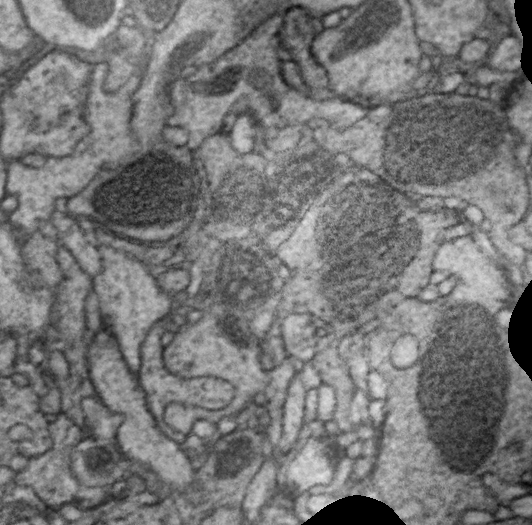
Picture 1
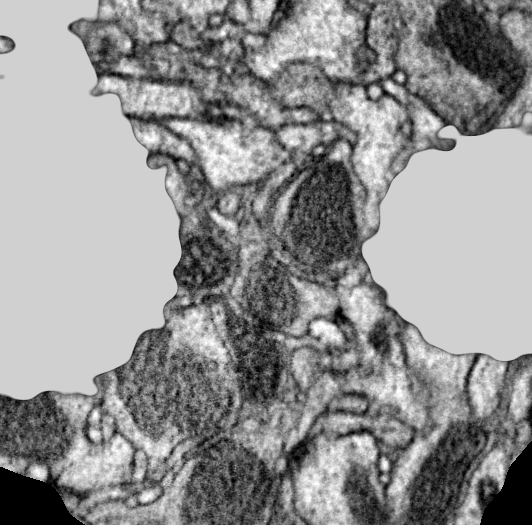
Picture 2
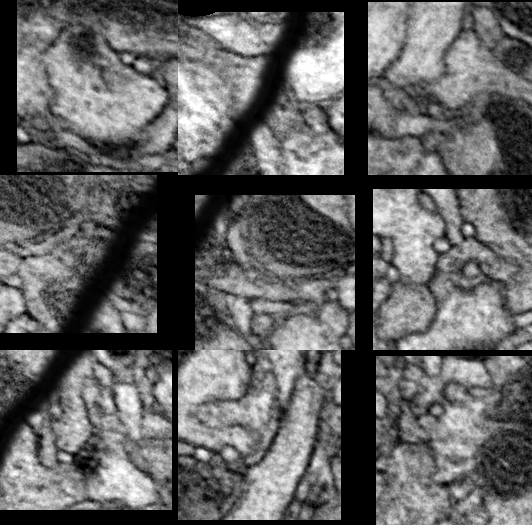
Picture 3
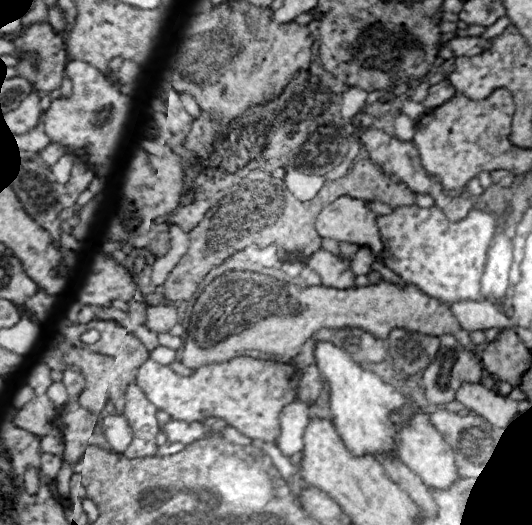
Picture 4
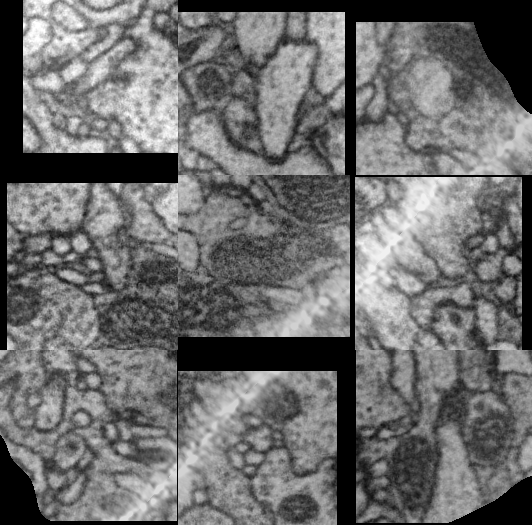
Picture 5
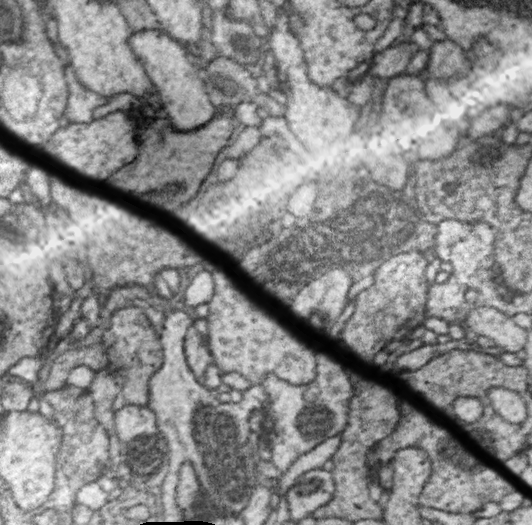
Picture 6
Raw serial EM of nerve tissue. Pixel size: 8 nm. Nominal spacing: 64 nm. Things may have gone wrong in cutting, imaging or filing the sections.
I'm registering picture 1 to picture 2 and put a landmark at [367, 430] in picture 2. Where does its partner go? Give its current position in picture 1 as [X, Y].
[310, 51]

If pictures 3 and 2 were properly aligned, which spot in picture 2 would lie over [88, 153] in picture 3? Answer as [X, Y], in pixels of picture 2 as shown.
[283, 477]

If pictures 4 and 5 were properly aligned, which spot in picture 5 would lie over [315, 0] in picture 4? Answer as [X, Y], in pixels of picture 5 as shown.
[53, 369]

